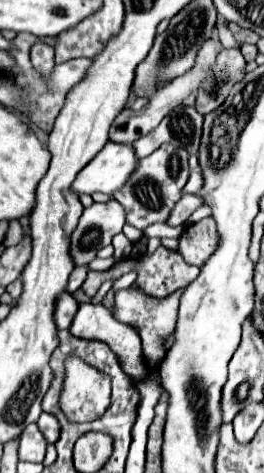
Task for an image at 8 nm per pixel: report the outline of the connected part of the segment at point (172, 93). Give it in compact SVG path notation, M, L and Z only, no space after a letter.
M207 38L207 42L203 42L203 46L201 46L199 52L197 52L195 66L193 66L187 74L183 74L183 76L171 80L169 84L165 84L163 88L159 88L159 90L149 98L149 102L147 102L141 110L135 112L135 110L131 110L131 108L125 108L125 110L115 118L115 122L111 124L109 140L111 140L111 142L117 142L117 144L131 144L131 142L135 142L137 138L141 138L141 136L145 136L147 132L151 132L151 130L163 120L163 116L167 116L173 108L177 108L179 104L183 104L183 100L185 100L189 94L193 94L193 92L199 90L199 84L203 84L203 82L207 80L207 74L211 74L211 66L215 64L215 58L217 58L219 50L223 50L223 44L221 44L217 38Z

